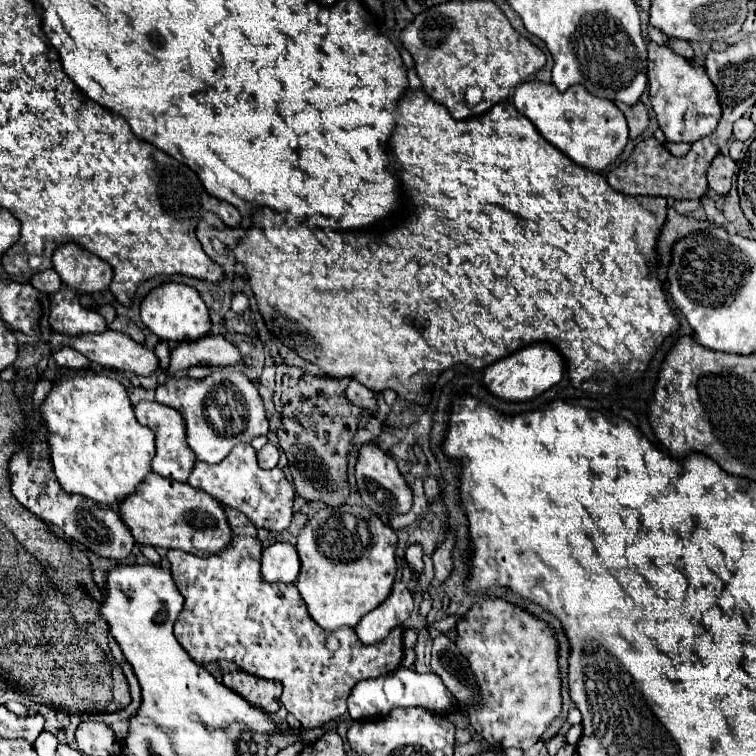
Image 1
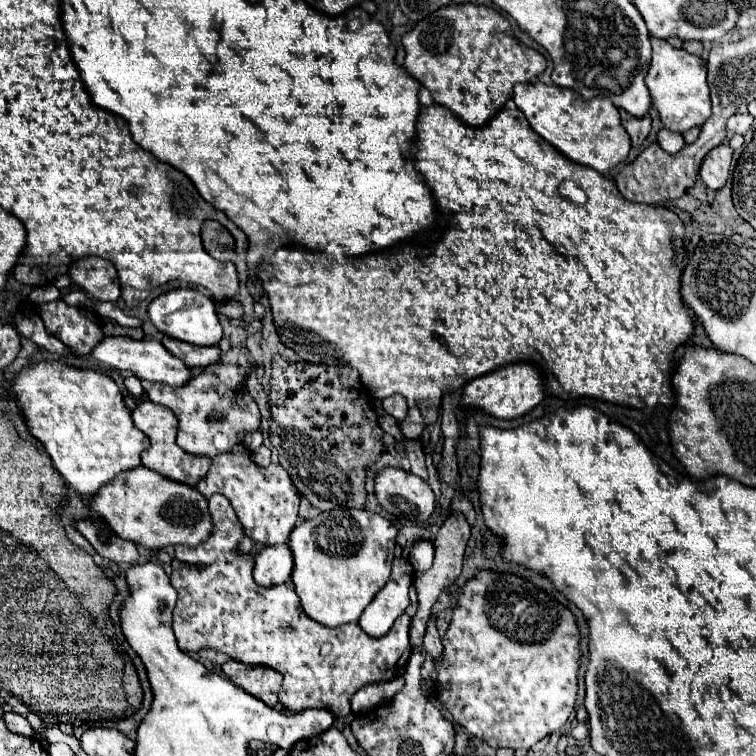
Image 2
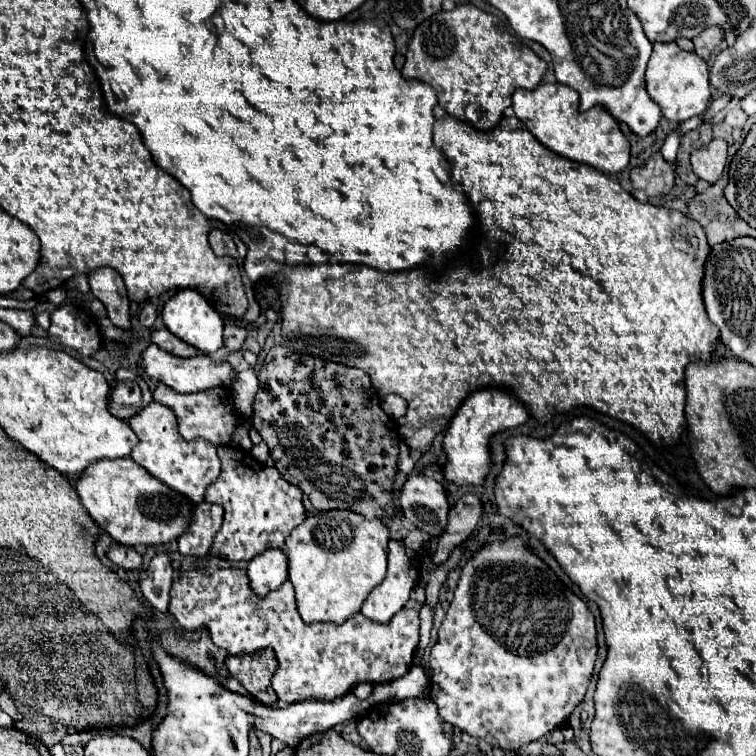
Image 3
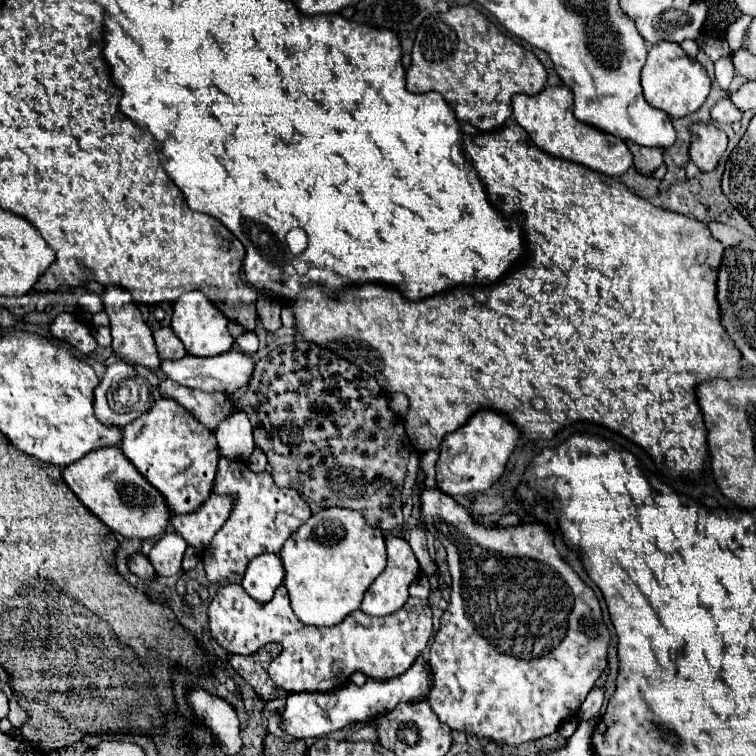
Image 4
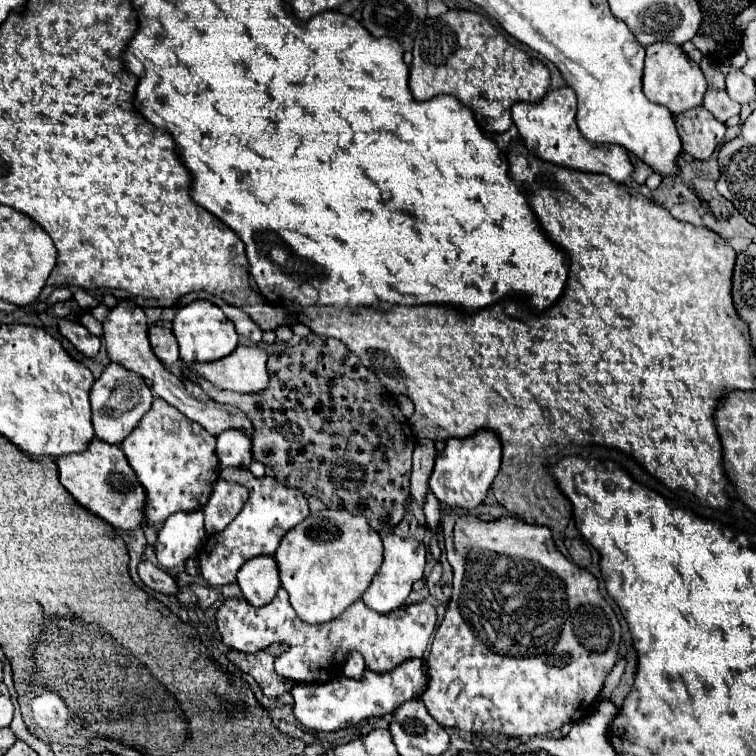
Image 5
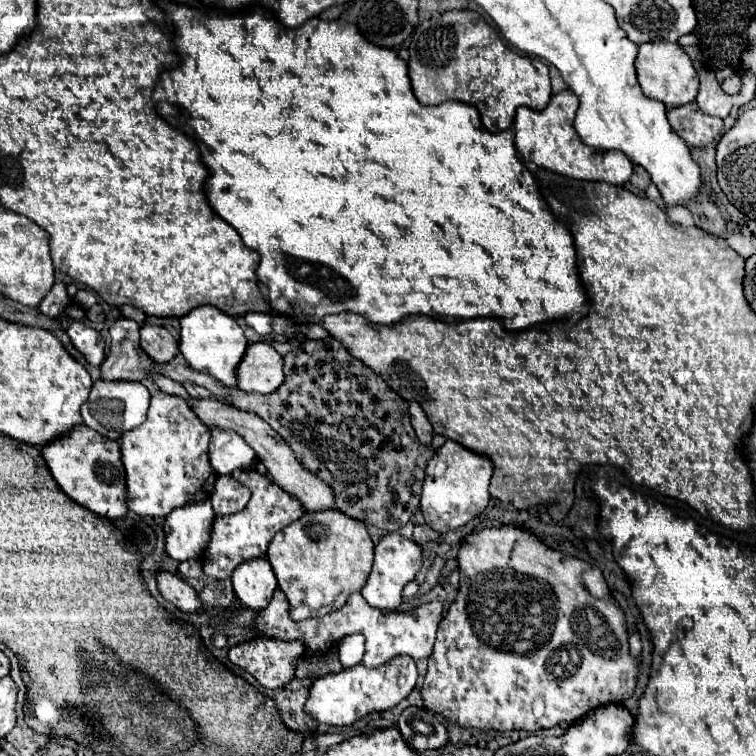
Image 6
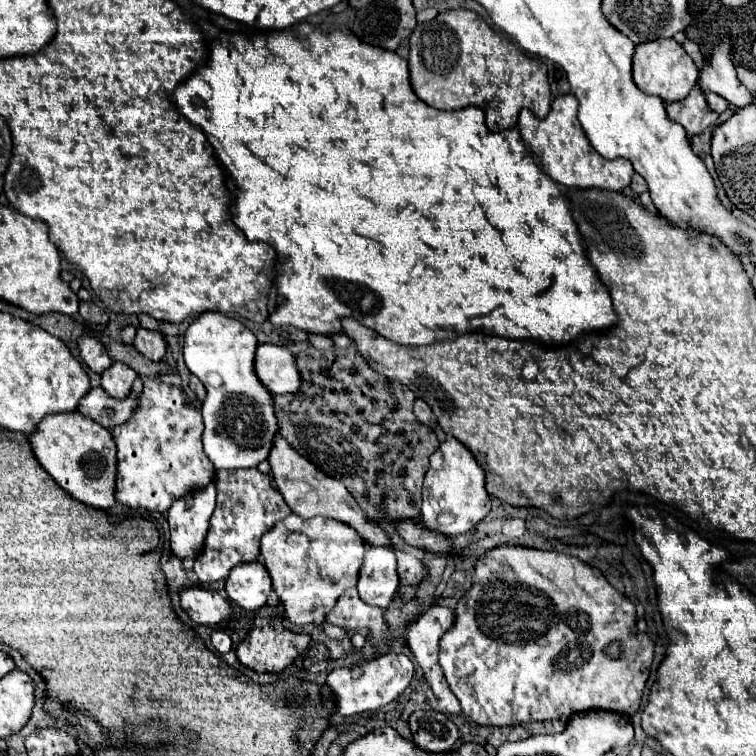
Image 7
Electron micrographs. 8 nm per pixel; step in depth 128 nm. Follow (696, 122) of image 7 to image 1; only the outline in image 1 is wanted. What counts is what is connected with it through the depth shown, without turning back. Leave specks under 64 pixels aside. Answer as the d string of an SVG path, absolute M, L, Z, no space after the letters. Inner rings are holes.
M718 154L718 156L712 160L710 170L708 170L708 186L710 186L716 194L726 196L726 194L730 192L730 188L732 188L734 170L736 170L736 164L732 162L732 158Z

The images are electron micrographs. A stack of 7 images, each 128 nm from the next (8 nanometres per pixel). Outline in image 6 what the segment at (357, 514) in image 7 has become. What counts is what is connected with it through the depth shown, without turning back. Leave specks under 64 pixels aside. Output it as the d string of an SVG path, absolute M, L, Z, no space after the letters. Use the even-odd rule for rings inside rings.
M154 376L152 380L154 380L154 384L158 386L160 392L184 398L190 404L192 412L196 412L196 416L206 424L208 430L212 430L212 428L232 428L234 432L238 432L240 436L244 436L246 444L250 444L250 448L256 452L258 460L268 468L272 480L280 488L284 488L286 492L290 492L292 496L296 496L308 512L316 512L316 510L324 510L324 508L334 508L332 488L328 484L324 484L320 478L312 476L308 470L304 470L300 466L300 462L296 460L296 456L292 454L292 450L288 448L288 444L264 420L260 420L256 414L244 412L244 410L238 410L238 408L232 408L232 406L228 406L224 402L220 404L218 400L212 400L212 398L208 398L208 400L192 400L188 396L188 392L184 390L184 386L178 384L178 382L174 382L174 380L168 380L168 376Z

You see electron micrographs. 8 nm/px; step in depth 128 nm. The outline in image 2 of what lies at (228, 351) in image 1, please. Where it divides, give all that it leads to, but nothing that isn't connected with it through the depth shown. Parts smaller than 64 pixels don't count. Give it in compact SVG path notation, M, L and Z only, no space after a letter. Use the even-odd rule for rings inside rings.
M164 336L162 344L172 356L184 360L184 364L188 364L190 368L216 364L216 362L220 362L220 354L222 354L218 344L214 344L214 346L194 346L194 344L180 342L180 340L174 340L174 338L168 338L168 336Z

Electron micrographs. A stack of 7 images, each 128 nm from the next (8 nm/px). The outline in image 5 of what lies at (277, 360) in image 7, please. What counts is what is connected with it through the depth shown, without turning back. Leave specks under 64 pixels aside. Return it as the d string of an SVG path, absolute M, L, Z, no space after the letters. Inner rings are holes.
M238 346L226 358L204 364L186 364L186 372L210 380L212 386L222 390L258 392L268 386L266 358L268 354L258 346Z

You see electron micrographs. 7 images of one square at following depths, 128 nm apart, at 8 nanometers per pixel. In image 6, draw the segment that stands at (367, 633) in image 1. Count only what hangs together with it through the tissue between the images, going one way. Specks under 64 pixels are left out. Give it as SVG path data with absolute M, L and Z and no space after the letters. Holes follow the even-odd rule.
M398 532L386 534L378 544L376 544L376 554L374 554L374 566L370 572L370 578L366 586L362 588L364 600L380 610L396 610L402 602L402 590L408 582L416 578L416 574L422 568L422 548L410 538L404 538Z

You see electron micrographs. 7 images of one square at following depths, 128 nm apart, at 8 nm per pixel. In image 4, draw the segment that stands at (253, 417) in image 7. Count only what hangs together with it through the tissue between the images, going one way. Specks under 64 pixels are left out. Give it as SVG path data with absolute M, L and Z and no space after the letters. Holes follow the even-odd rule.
M198 290L184 292L174 304L172 304L172 330L182 340L184 348L192 356L218 356L232 348L234 340L228 334L228 318L216 310L216 306ZM232 412L216 428L220 454L230 460L246 460L254 450L253 427L244 412Z

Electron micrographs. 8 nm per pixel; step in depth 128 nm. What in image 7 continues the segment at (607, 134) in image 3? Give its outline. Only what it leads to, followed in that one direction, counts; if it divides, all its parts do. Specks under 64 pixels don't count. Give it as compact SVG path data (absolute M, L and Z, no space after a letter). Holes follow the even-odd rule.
M572 94L556 96L550 112L544 120L536 118L528 108L520 110L518 128L524 144L532 150L536 166L546 172L554 182L566 184L570 188L606 188L606 190L624 190L630 186L634 168L626 158L614 158L606 160L602 158L588 142L578 118L578 100Z

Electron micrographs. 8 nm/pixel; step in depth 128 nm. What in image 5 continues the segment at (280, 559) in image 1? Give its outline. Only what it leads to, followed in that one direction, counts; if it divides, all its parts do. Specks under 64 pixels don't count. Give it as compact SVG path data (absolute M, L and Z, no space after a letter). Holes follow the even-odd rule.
M256 556L248 562L238 572L238 586L244 594L244 598L252 606L264 606L268 604L274 596L276 590L280 588L280 576L278 576L276 560L272 556Z

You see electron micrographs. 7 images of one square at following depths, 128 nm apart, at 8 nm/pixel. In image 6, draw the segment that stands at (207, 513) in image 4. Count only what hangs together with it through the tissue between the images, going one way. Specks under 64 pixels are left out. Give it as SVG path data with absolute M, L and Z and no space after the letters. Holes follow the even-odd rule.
M218 476L212 492L212 508L216 516L228 516L240 512L250 500L250 490L244 488L232 476Z

